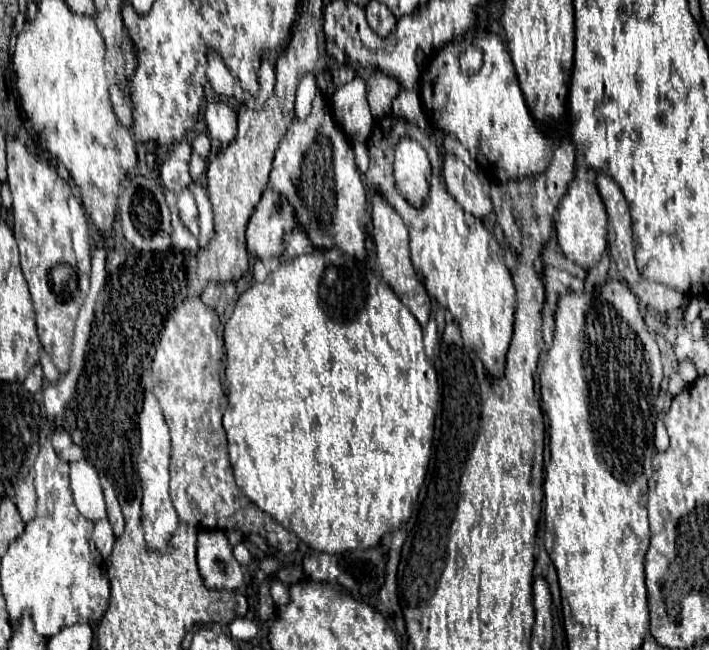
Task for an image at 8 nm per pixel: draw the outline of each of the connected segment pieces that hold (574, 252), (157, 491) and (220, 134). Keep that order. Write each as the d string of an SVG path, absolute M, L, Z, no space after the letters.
M574 177L556 211L556 235L564 255L570 261L578 263L580 267L590 269L600 261L602 253L606 251L606 231L608 231L608 215L596 183Z
M152 391L144 393L142 413L138 415L138 427L140 427L140 453L138 453L138 461L136 461L136 471L140 475L140 485L142 485L142 527L144 527L146 549L166 553L168 541L180 521L176 517L176 509L172 505L170 489L168 489L170 433L168 433L164 415L162 415L162 409Z
M210 97L206 101L204 121L212 139L218 139L222 145L232 143L236 135L236 113L226 103Z

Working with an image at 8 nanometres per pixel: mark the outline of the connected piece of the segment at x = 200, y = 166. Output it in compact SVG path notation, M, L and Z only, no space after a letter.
M192 153L192 159L190 159L188 167L190 167L190 175L192 175L194 179L198 179L198 177L200 177L200 173L204 171L206 163L204 163L204 159L202 159L198 153Z

